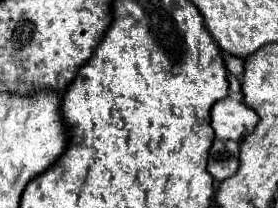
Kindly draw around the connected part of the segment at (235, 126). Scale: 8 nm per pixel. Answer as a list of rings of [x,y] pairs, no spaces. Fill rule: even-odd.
[[[224,98],[212,106],[212,130],[218,140],[242,140],[254,130],[258,116],[240,100]]]

